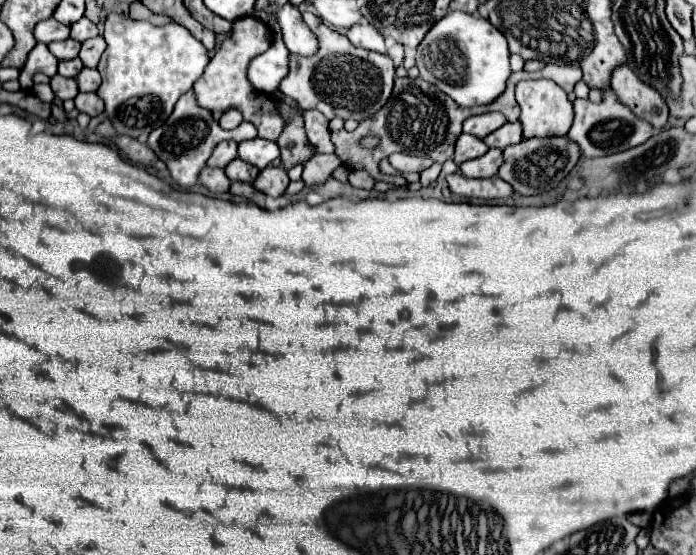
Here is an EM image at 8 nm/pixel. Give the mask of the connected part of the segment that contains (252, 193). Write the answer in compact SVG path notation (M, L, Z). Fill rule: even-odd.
M231 182L229 192L235 196L243 196L251 202L261 202L261 194L253 188L253 184L247 184L247 182Z

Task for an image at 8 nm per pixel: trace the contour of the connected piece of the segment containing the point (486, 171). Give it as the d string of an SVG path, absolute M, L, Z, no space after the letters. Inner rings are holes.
M489 148L487 154L483 154L475 160L463 162L459 168L461 168L461 174L467 176L467 178L493 178L499 172L501 164L503 164L501 150Z

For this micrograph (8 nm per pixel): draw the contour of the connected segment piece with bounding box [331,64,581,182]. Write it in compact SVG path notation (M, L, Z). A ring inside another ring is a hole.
M547 64L539 72L525 72L525 70L513 72L507 80L505 92L499 98L495 98L491 104L473 106L473 108L465 108L465 110L461 106L457 106L449 96L445 96L439 88L425 82L423 78L409 78L409 76L395 78L393 94L389 96L387 104L377 114L359 122L357 130L353 130L353 132L347 132L347 130L331 132L331 142L335 144L335 154L341 158L341 162L349 170L367 170L375 180L383 180L383 182L385 182L385 174L379 170L379 162L383 158L389 158L393 152L405 152L405 154L411 154L411 156L427 156L427 158L443 164L445 160L449 160L453 156L455 136L461 134L461 124L463 124L465 118L469 118L473 114L483 114L483 112L497 110L509 122L517 120L515 86L517 86L519 80L529 80L529 78L549 78L549 80L557 82L565 92L571 92L573 86L581 80L581 68L569 66L569 64L561 64L561 66L559 64ZM367 134L377 134L381 138L381 142L369 154L363 154L363 148L359 146L359 138L367 136Z

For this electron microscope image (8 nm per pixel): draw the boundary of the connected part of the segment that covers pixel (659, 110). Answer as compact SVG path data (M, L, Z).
M627 64L613 70L611 88L623 104L627 104L643 120L649 120L657 132L667 124L669 110L665 100L661 100L661 94L649 84L641 82Z

